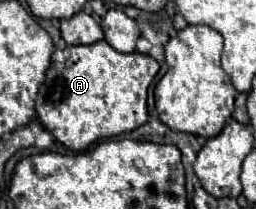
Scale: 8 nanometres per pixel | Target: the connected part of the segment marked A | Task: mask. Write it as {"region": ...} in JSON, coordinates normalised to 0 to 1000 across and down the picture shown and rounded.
{"region":[[[414,196],[359,215],[266,215],[203,282],[266,282],[250,330],[195,321],[141,464],[156,589],[266,713],[336,722],[391,665],[500,636],[578,579],[578,407],[625,311],[586,263],[469,254]]]}

